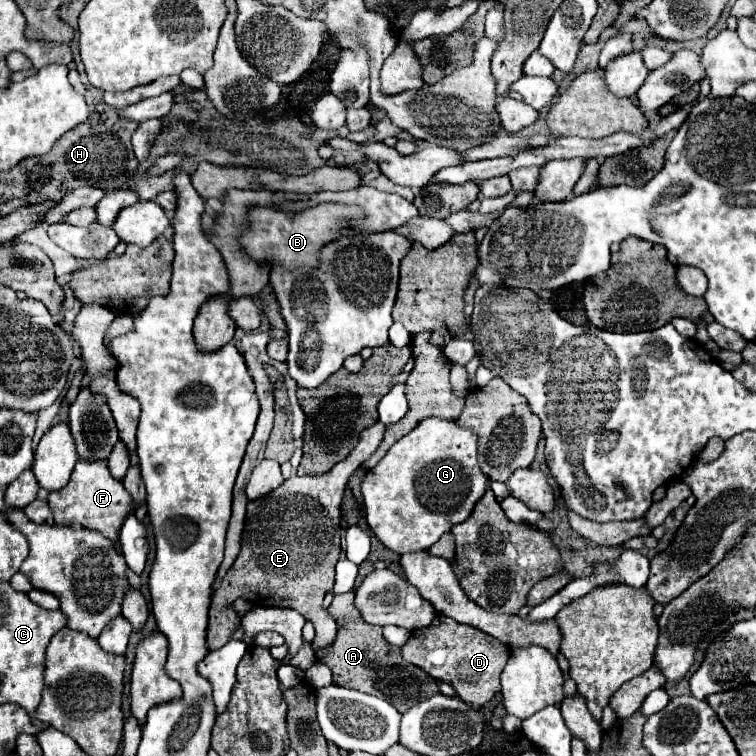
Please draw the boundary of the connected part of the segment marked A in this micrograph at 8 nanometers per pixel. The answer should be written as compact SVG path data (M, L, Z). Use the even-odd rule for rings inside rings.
M347 592L347 594L337 594L329 606L329 614L333 616L333 620L337 622L337 636L333 640L331 646L327 648L319 648L315 652L317 660L327 664L333 672L333 684L345 686L345 688L353 688L365 694L375 694L375 696L383 696L389 698L391 704L403 714L405 710L409 710L413 704L417 704L421 698L429 698L433 694L439 692L437 680L431 678L429 674L425 674L421 668L407 664L401 656L401 650L397 646L391 646L385 642L383 634L381 634L381 626L371 626L367 624L359 610L353 604L355 594ZM411 690L417 690L415 696L411 694Z

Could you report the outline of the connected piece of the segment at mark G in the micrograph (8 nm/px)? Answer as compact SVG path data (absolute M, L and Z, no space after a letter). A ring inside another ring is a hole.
M429 418L397 440L381 462L367 470L361 492L365 518L373 534L393 552L431 548L455 524L469 518L489 480L477 464L477 436L457 422Z

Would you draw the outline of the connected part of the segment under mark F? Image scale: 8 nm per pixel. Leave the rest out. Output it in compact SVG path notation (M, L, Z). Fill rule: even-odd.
M79 460L67 486L61 490L49 492L47 502L51 506L55 524L59 524L59 526L81 526L87 530L97 530L105 538L109 538L113 542L113 548L119 552L119 530L121 530L125 518L133 512L133 498L125 490L123 482L115 480L109 474L105 460L95 460L95 462Z

